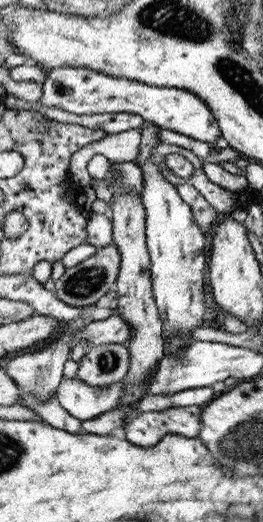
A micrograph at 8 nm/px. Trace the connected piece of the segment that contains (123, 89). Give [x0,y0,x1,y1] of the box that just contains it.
[36,66,221,143]

